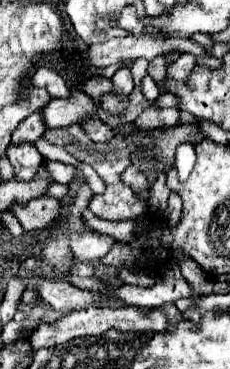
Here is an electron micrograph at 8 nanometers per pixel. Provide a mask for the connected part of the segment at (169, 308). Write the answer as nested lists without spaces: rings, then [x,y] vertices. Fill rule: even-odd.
[[[173,302],[163,304],[163,306],[161,306],[161,312],[167,316],[167,322],[169,322],[169,324],[177,324],[177,322],[181,322],[181,320],[185,318],[183,312],[181,312]]]

